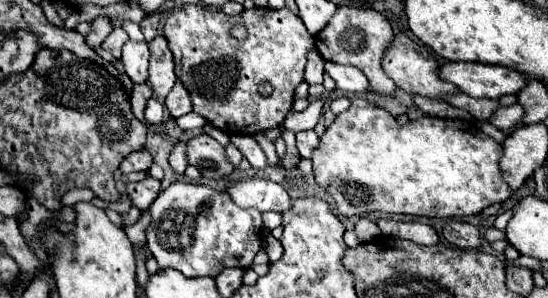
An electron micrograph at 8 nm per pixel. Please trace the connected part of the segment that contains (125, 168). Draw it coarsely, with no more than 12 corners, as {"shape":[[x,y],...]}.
{"shape":[[133,151],[125,157],[119,169],[147,171],[153,163],[149,151]]}

